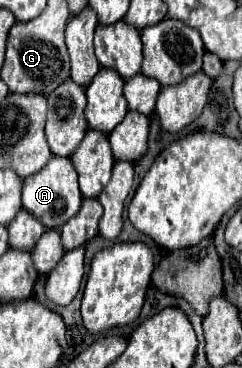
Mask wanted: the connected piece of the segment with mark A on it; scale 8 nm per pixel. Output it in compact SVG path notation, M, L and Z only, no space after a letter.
M52 156L40 172L28 176L24 180L24 188L22 188L22 206L34 218L38 218L46 228L60 228L64 222L68 222L82 206L78 174L76 174L70 158Z

